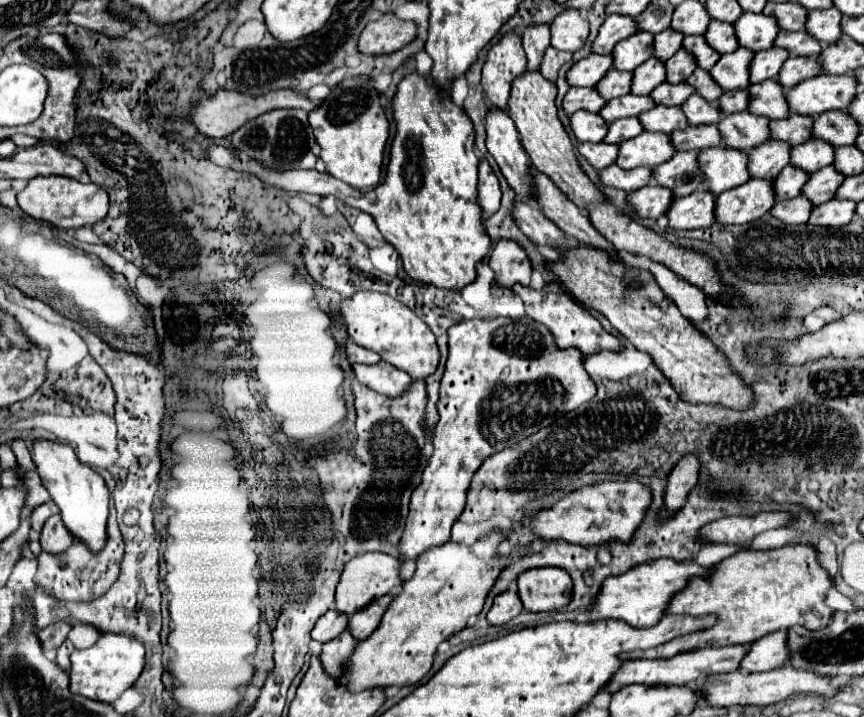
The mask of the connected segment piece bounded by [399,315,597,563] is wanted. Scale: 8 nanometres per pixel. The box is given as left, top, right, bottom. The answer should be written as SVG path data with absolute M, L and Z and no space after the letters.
M527 315L521 319L469 319L449 329L449 359L439 389L439 421L433 433L433 455L423 471L421 485L411 495L407 525L399 541L403 563L449 541L451 525L465 509L467 487L483 459L509 447L509 439L525 439L593 399L597 389L585 371L583 359L585 355L581 355L577 347L557 347L551 331Z

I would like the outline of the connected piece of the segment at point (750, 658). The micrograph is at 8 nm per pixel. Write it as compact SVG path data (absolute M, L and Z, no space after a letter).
M779 629L777 633L769 633L761 639L757 639L753 645L749 643L749 649L745 653L745 659L741 659L739 669L745 673L759 673L759 671L771 671L785 665L785 659L789 657L789 649L785 647L785 629Z

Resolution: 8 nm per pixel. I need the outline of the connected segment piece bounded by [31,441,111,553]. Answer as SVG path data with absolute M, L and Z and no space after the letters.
M37 441L33 445L31 455L37 465L37 473L45 481L51 499L61 509L63 523L73 535L73 539L85 543L89 551L99 553L107 545L107 517L109 517L109 497L111 497L105 479L99 473L95 473L91 467L83 465L69 445Z

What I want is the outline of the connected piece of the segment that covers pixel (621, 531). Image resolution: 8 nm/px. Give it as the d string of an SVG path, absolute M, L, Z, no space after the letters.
M607 481L593 487L583 487L571 495L557 501L553 509L541 511L531 519L529 527L537 537L565 539L579 545L599 545L609 539L629 541L637 525L641 523L647 505L651 503L651 493L637 481Z

